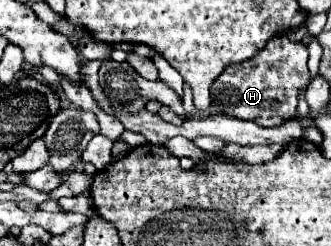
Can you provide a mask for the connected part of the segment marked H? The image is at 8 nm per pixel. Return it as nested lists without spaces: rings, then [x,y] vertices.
[[[272,37],[252,59],[246,59],[246,63],[228,65],[216,77],[210,87],[212,105],[224,115],[248,119],[262,127],[282,125],[296,117],[298,95],[310,81],[306,61],[308,49],[304,43],[296,43],[286,37]]]

